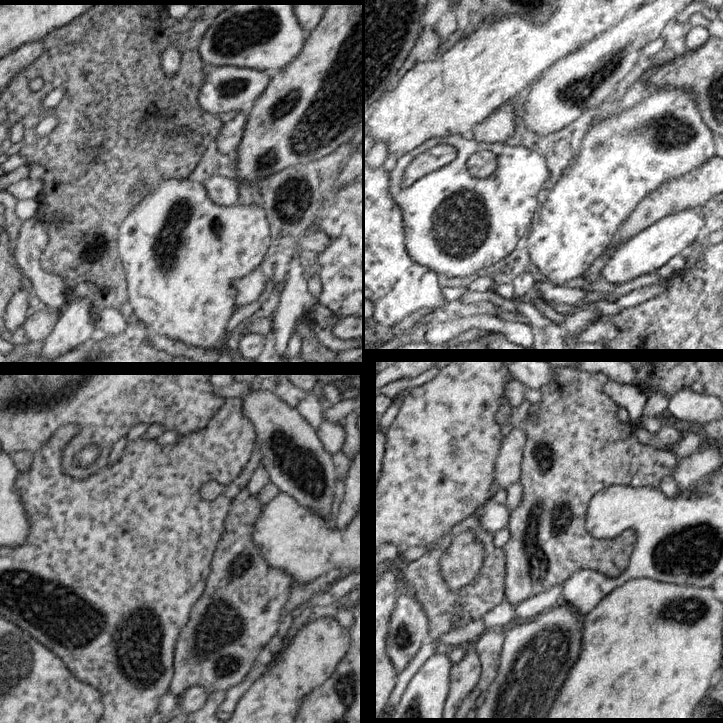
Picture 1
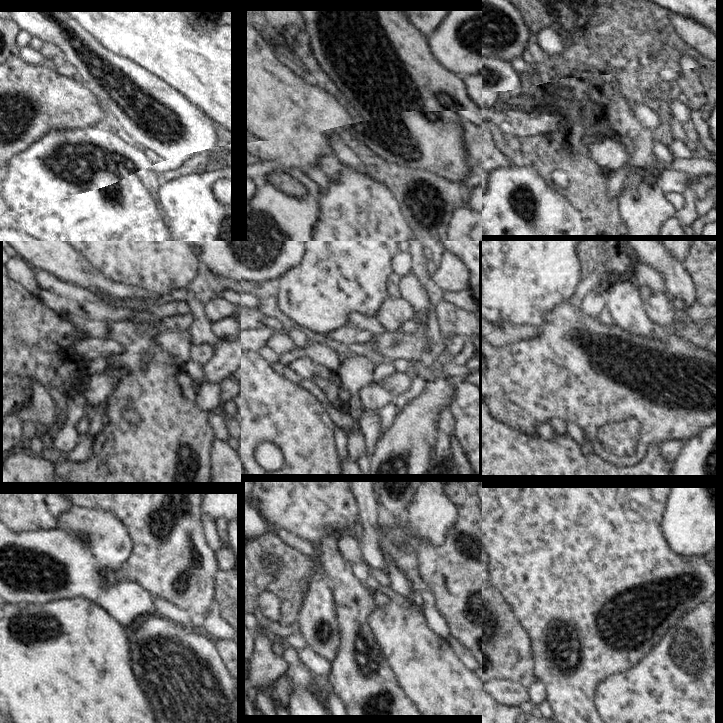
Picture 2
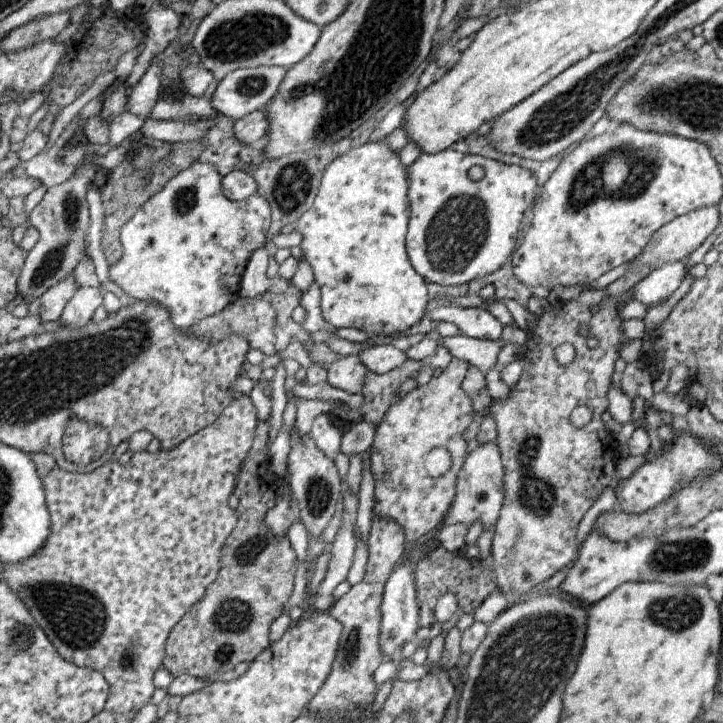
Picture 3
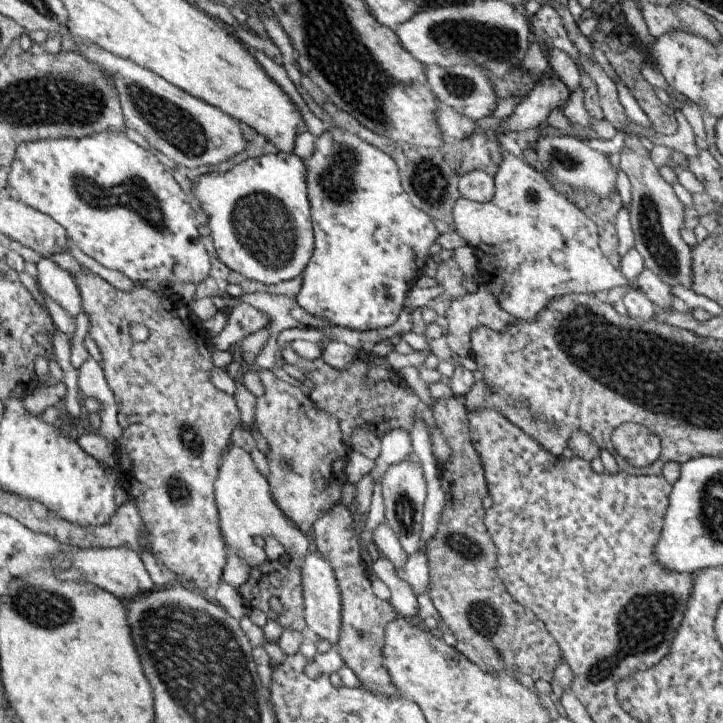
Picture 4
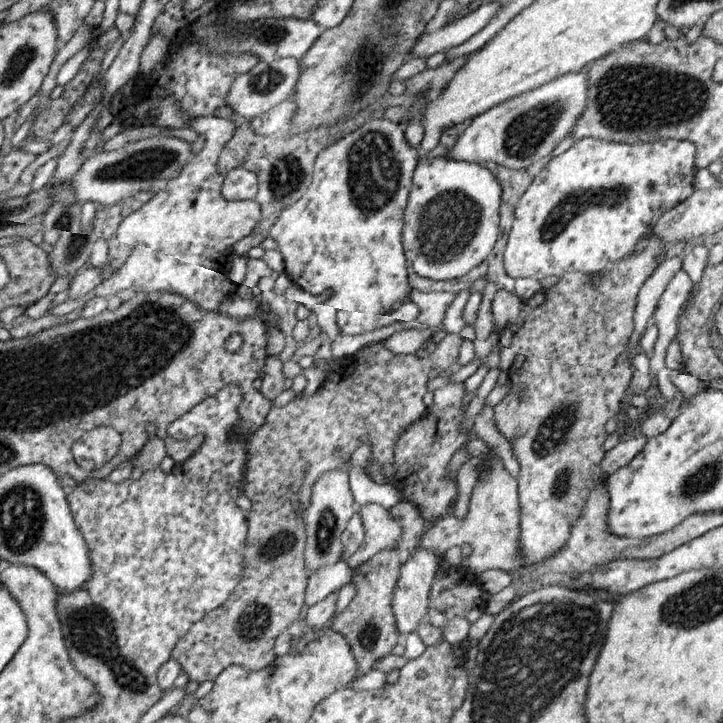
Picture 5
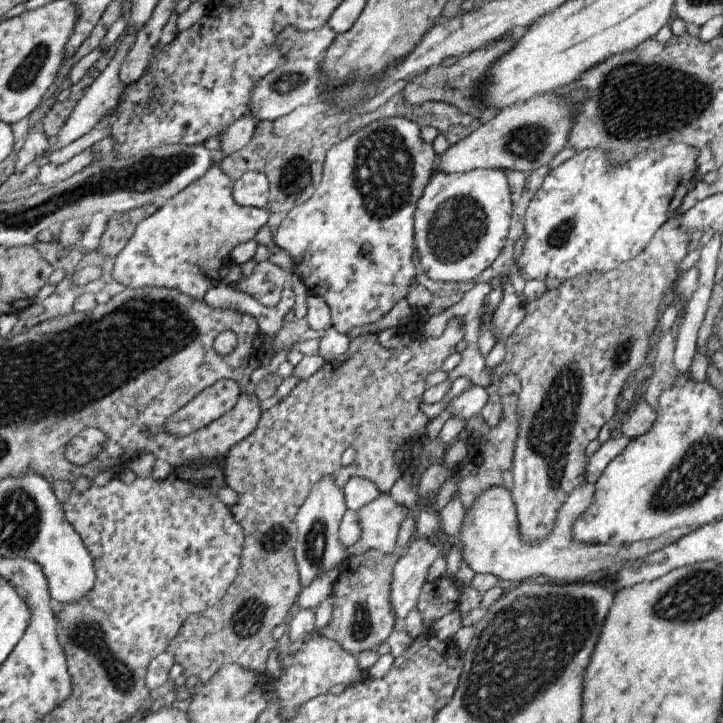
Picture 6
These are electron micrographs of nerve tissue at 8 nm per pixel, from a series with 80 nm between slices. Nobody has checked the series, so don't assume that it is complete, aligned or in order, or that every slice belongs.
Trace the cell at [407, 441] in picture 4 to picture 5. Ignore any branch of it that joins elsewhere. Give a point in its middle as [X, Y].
[363, 490]

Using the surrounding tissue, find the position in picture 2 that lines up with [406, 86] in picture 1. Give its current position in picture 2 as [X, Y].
[336, 107]

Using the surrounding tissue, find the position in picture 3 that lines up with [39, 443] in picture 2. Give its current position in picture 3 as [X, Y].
[675, 441]

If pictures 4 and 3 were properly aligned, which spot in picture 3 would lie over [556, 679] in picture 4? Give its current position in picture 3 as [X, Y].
[166, 679]

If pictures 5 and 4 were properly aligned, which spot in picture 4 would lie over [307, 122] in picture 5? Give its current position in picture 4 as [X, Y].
[405, 124]

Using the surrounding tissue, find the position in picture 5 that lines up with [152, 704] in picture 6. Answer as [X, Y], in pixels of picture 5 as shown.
[162, 706]

